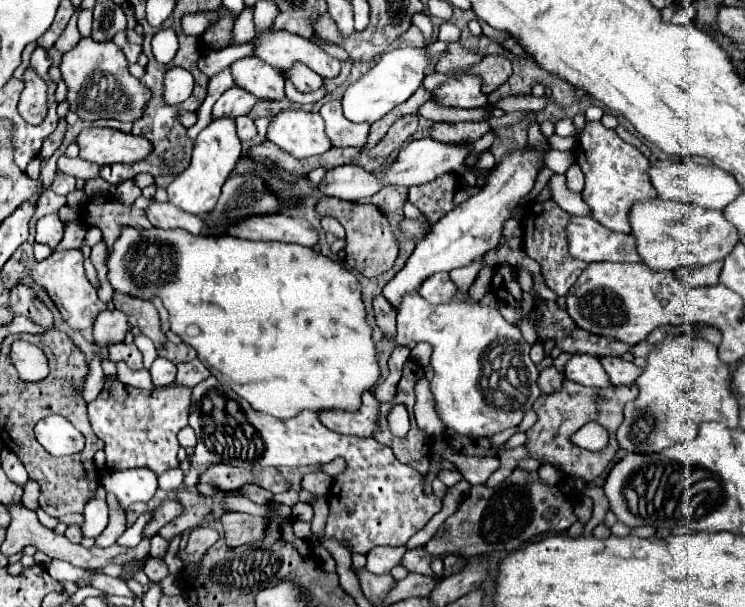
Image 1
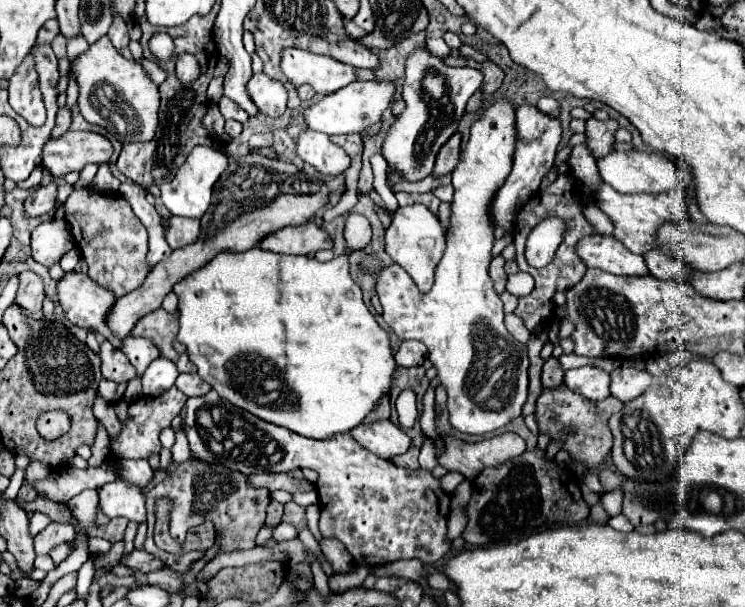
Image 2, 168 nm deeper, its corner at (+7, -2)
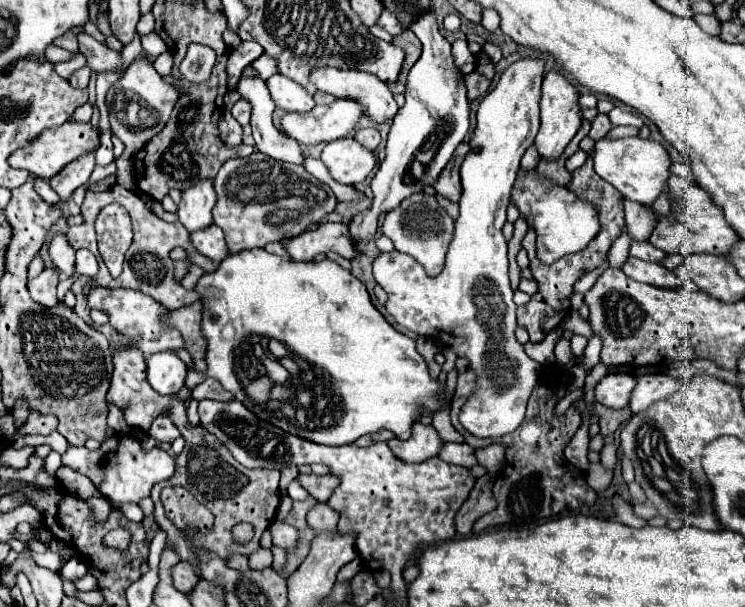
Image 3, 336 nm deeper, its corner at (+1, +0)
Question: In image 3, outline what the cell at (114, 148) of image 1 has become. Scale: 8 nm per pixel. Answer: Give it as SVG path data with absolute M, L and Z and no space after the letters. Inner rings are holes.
M63 123L61 127L43 131L31 145L17 149L9 157L9 165L35 173L41 179L51 179L71 161L75 161L91 151L97 151L97 149L99 149L99 129L95 129L91 123Z

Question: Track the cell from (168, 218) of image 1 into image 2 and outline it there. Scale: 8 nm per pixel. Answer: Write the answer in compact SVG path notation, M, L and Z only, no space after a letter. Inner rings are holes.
M171 217L169 219L169 231L165 233L167 243L171 249L181 249L185 245L191 245L199 239L201 225L199 219L187 219L187 217Z

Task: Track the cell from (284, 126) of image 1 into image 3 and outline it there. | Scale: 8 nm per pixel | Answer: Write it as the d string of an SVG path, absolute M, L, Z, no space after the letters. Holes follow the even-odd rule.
M341 137L325 143L321 151L321 161L329 169L331 177L337 183L345 185L361 183L375 169L377 163L375 155L369 149L359 147L359 143L351 137Z

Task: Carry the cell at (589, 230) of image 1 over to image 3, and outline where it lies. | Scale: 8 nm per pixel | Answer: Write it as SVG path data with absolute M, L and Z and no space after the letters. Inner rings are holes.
M627 257L627 261L621 265L621 271L641 283L649 283L655 287L679 287L683 285L673 271L669 271L663 265L651 263L651 261L641 261L637 257Z

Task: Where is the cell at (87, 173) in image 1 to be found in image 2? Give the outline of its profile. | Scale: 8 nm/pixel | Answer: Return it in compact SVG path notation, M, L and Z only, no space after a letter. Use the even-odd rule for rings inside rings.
M103 163L101 167L99 167L99 171L97 171L97 177L91 181L91 189L93 191L99 191L99 193L115 193L117 189L119 189L119 179L117 177L113 177L113 173L111 173L111 169L109 169L109 165L107 163Z

